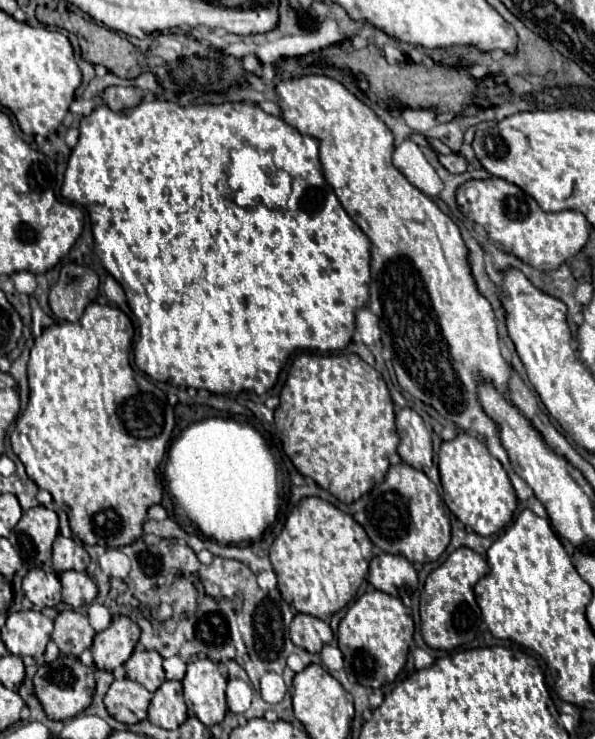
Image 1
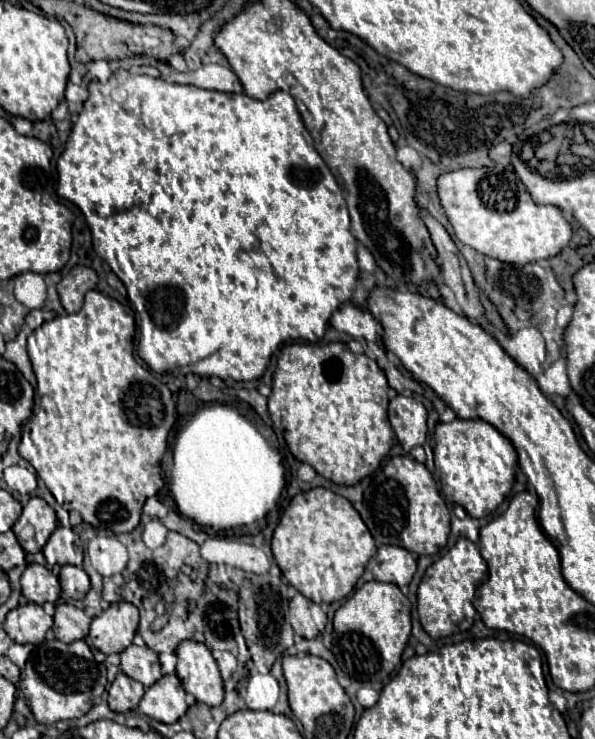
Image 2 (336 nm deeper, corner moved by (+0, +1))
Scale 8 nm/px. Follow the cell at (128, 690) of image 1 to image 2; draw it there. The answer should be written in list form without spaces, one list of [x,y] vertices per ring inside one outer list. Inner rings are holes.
[[[119,672],[109,688],[109,708],[113,712],[133,712],[139,706],[139,700],[145,694],[145,686],[127,674]]]

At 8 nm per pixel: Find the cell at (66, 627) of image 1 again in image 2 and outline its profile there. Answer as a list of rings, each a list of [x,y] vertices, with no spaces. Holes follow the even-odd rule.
[[[65,602],[57,604],[53,620],[55,620],[55,624],[53,624],[55,638],[65,644],[83,640],[89,634],[91,618],[87,618],[87,614],[73,604],[65,604]]]

